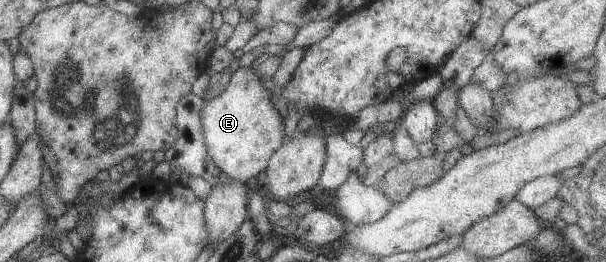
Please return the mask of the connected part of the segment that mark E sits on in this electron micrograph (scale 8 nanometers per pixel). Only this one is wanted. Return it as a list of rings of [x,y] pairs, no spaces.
[[[240,67],[232,74],[226,90],[214,100],[206,101],[200,114],[208,158],[212,158],[219,172],[242,184],[247,184],[252,177],[262,175],[272,154],[286,140],[284,117],[275,110],[272,96],[262,86],[262,82],[252,67]]]

